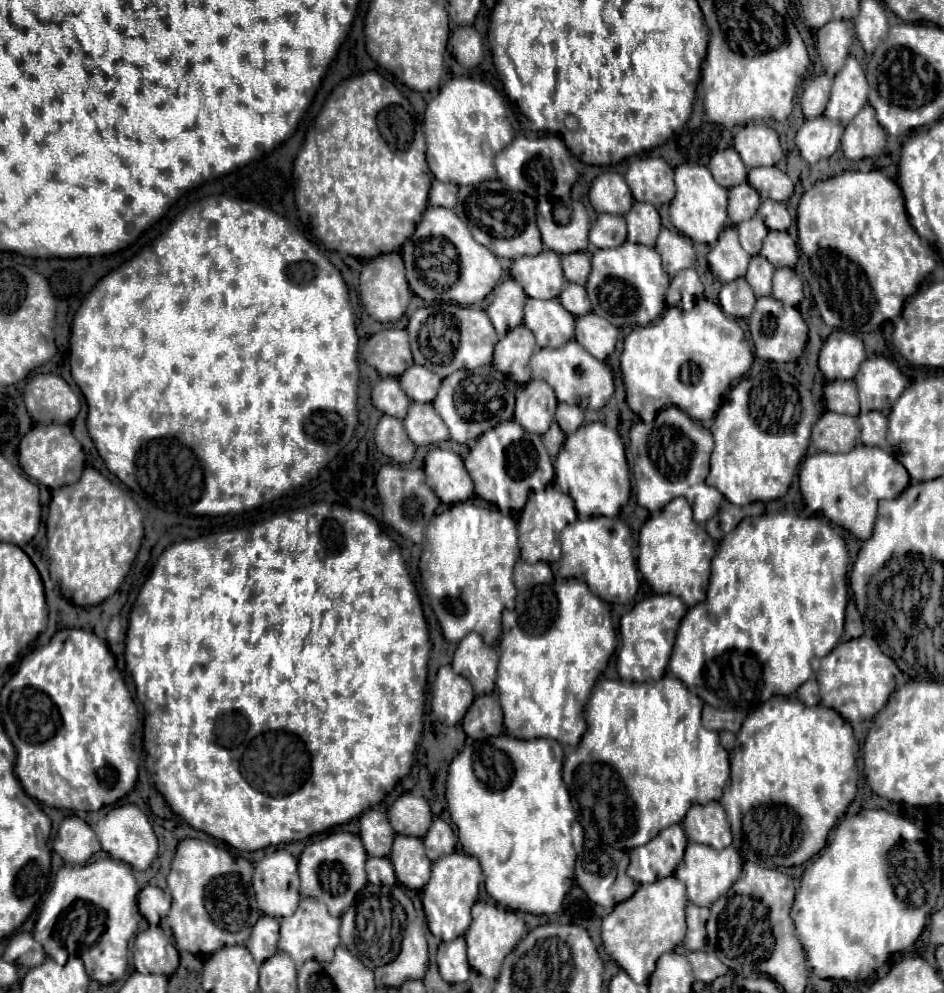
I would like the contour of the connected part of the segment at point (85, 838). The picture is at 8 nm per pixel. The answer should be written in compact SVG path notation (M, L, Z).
M67 816L53 840L53 850L69 864L85 864L101 844L91 826L79 816Z

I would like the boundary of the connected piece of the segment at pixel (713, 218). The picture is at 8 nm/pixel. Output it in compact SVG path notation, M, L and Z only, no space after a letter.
M681 164L675 168L677 194L671 200L671 222L673 226L699 244L713 244L719 232L727 226L727 188L721 188L705 166Z

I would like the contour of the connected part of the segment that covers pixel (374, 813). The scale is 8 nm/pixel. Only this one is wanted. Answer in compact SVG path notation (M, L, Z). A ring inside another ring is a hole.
M367 810L361 818L361 840L369 856L389 856L395 832L381 810Z

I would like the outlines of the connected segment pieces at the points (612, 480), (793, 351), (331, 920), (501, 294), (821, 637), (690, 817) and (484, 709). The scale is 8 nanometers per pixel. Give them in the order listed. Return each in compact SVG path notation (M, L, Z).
M593 422L583 424L577 432L569 434L555 458L555 480L559 488L575 500L579 518L617 516L627 504L631 490L625 446L617 430L601 422Z
M773 296L757 298L755 310L749 318L749 330L755 342L755 354L763 360L773 360L773 362L795 362L803 354L803 348L809 340L807 324L801 318L801 314L795 310L787 310Z
M301 898L301 904L293 916L287 916L281 920L281 938L279 938L279 950L287 952L293 962L303 966L307 960L319 960L319 962L329 962L333 960L333 952L339 946L339 924L341 920L335 916L329 916L325 904L319 900L309 900Z
M505 278L495 288L495 298L487 308L487 314L499 336L505 336L505 332L517 328L523 322L525 300L527 294L513 278Z
M763 514L757 518L741 520L741 524L721 540L719 550L713 558L707 600L689 608L685 618L681 620L669 662L671 674L689 688L701 684L701 676L705 676L705 664L714 661L729 650L729 646L733 646L739 652L753 652L761 662L762 702L774 695L795 694L797 688L813 674L811 660L817 656L827 656L841 639L849 596L848 564L849 554L845 540L824 517Z
M719 802L691 806L683 820L683 828L691 842L707 844L715 850L723 850L731 844L731 828Z
M477 696L463 718L463 730L473 740L499 736L503 732L503 712L495 696Z

